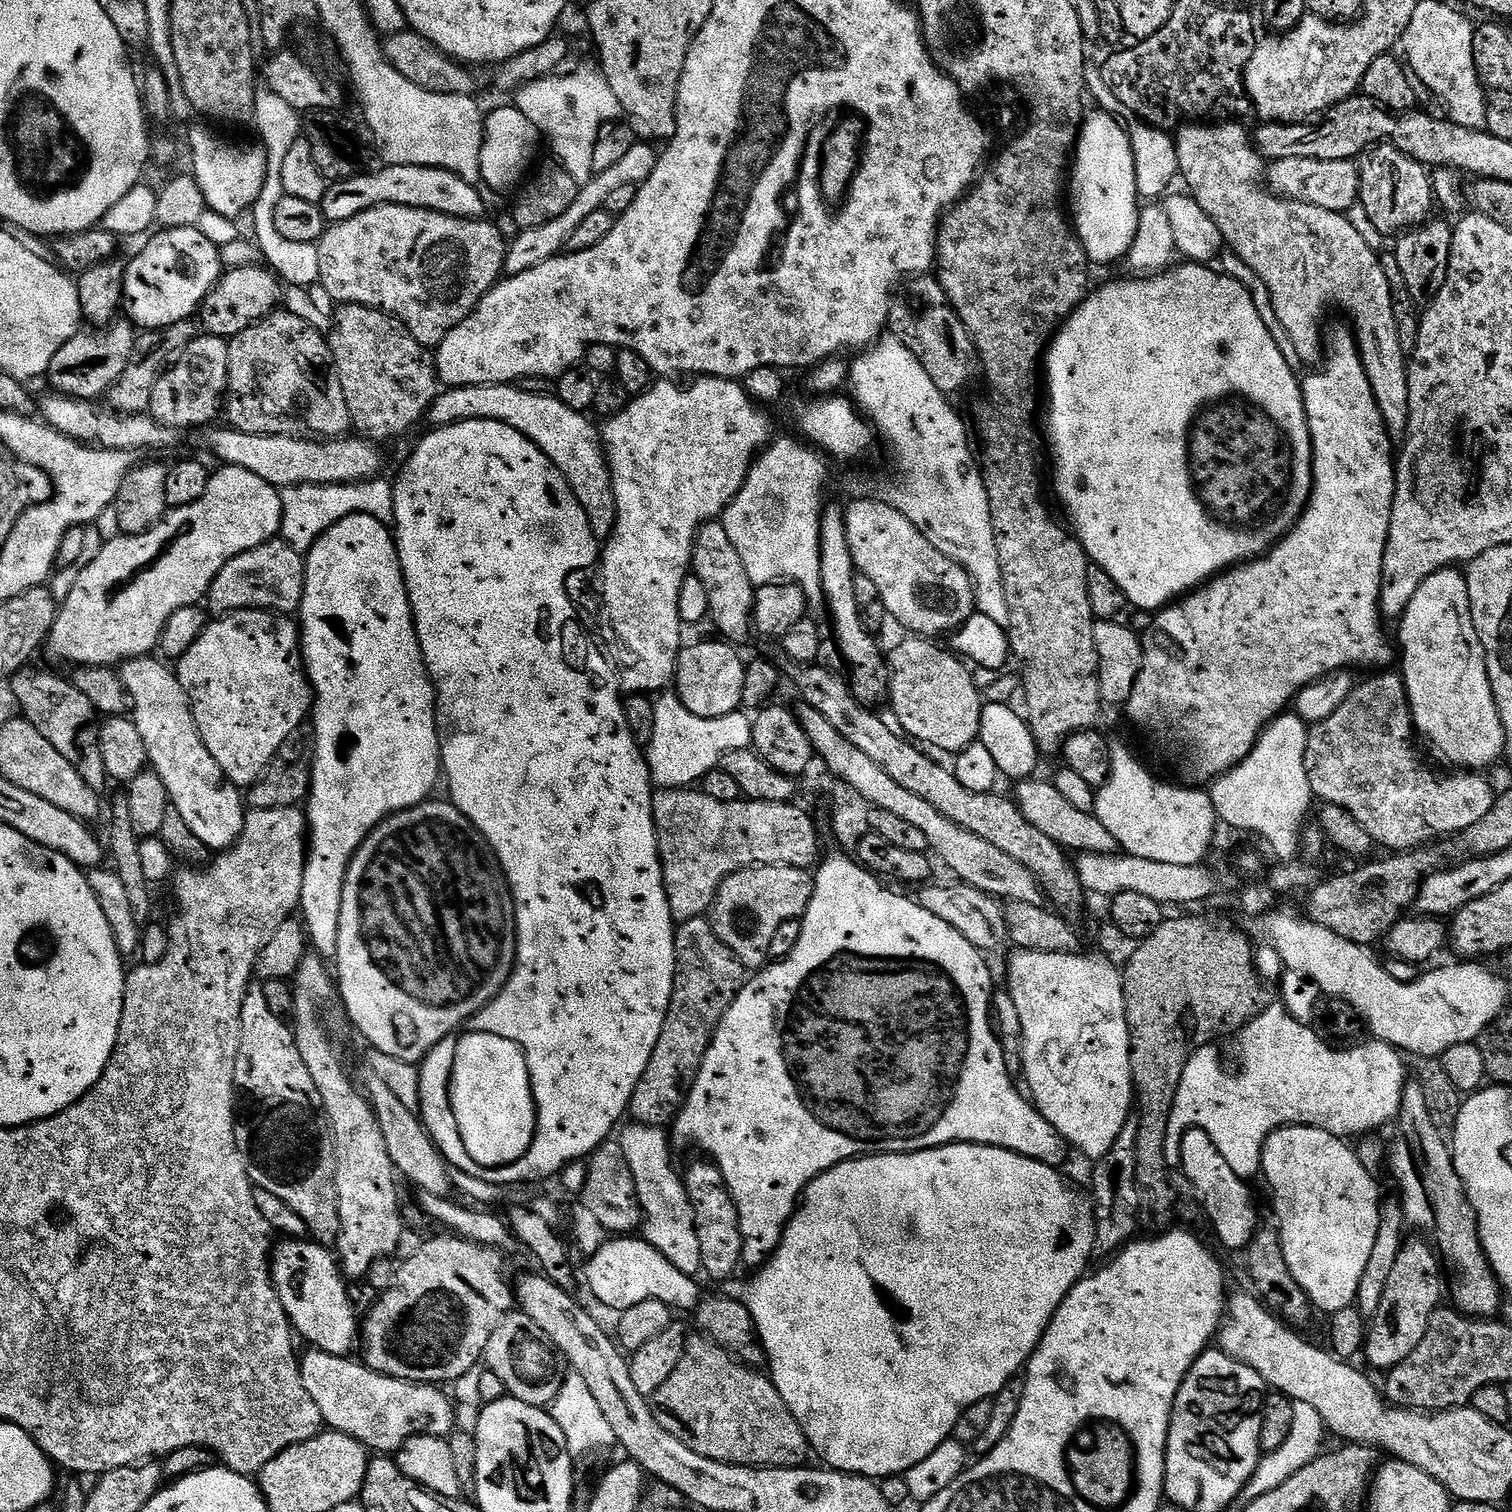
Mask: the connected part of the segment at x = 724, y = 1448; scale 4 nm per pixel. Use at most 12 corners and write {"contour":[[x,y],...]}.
{"contour":[[687,1337],[650,1398],[694,1454],[798,1468],[802,1426],[763,1371]]}

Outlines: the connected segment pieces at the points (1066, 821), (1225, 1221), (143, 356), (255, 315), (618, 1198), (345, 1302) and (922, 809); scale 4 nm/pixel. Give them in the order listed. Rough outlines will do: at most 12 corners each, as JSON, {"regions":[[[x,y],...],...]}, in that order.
{"regions":[[[1055,783],[1015,785],[1020,813],[1072,854],[1115,856],[1096,815],[1070,806]],[[1190,1128],[1180,1168],[1216,1236],[1247,1249],[1252,1192],[1210,1134]],[[195,319],[144,330],[106,393],[117,412],[144,414],[170,362],[198,335]],[[259,263],[228,268],[198,324],[242,334],[282,304],[282,281]],[[619,1139],[587,1157],[579,1203],[605,1233],[635,1233],[642,1213]],[[284,1238],[270,1267],[295,1335],[351,1357],[358,1318],[337,1257]],[[795,709],[813,753],[868,805],[910,822],[955,879],[1004,902],[1044,904],[1018,858],[950,822]]]}

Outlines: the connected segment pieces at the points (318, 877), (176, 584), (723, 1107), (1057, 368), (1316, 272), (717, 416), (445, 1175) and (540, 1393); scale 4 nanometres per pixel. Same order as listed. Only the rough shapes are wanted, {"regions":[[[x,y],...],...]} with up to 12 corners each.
{"regions":[[[393,529],[306,554],[310,847],[335,957],[354,854],[442,780],[436,687]],[[212,472],[198,502],[103,545],[46,651],[155,653],[174,610],[280,536],[281,489]],[[851,855],[670,1128],[743,1263],[847,1160],[1060,1166],[984,953]],[[1191,262],[1053,335],[1089,561],[1159,610],[1295,528],[1304,389]],[[1240,122],[1175,133],[1179,175],[1259,278],[1296,360],[1328,304],[1378,410],[1408,431],[1408,365],[1377,249],[1285,200]],[[664,378],[602,424],[624,694],[676,679],[678,593],[772,420]],[[377,1078],[366,1087],[390,1162],[416,1190],[447,1197],[450,1166]],[[519,1310],[484,1351],[507,1395],[551,1406],[566,1379],[554,1342]]]}

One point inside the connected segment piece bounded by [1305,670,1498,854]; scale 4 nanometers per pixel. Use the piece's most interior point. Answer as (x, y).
(1361, 759)

